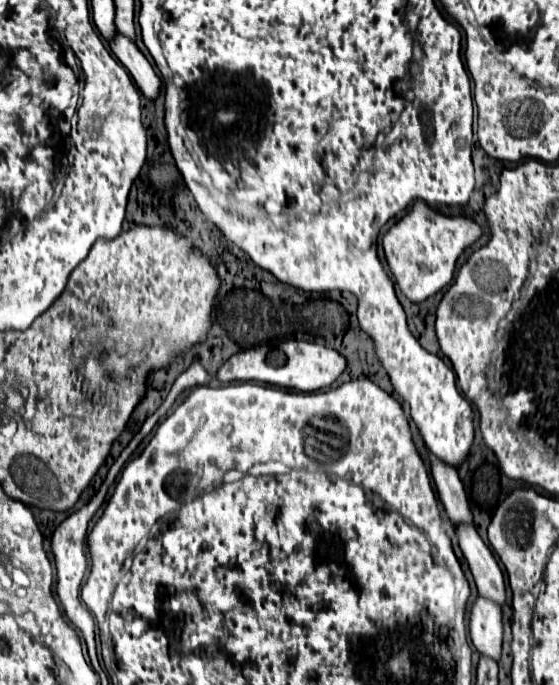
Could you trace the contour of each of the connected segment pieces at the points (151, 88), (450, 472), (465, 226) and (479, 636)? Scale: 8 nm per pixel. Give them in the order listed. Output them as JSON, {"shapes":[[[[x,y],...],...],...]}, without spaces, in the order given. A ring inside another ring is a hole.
{"shapes":[[[[117,34],[111,42],[111,50],[117,56],[117,60],[125,66],[125,70],[131,74],[141,96],[155,102],[159,98],[159,92],[161,92],[161,78],[155,74],[153,66],[139,52],[139,48],[129,38]]],[[[431,456],[431,474],[445,506],[445,512],[453,524],[473,524],[473,510],[467,492],[457,476],[457,470],[443,464],[437,456]]],[[[417,200],[411,212],[395,222],[389,232],[383,236],[383,248],[387,264],[393,272],[395,284],[401,292],[413,300],[421,302],[429,296],[447,288],[453,280],[455,266],[459,256],[481,238],[481,226],[467,216],[445,216],[435,208],[429,208],[425,202]]],[[[479,596],[471,608],[469,632],[477,652],[499,662],[501,646],[503,646],[501,608],[497,608],[497,604],[493,604],[491,600]]]]}

